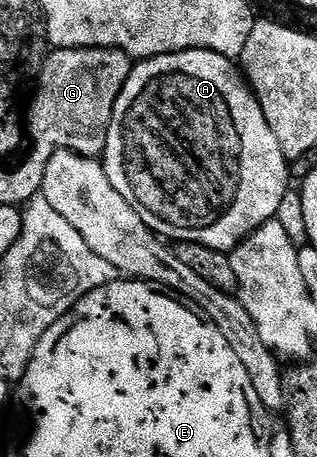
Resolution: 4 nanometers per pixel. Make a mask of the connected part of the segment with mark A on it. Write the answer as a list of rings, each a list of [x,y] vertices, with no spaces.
[[[193,49],[192,51],[174,51],[171,55],[158,55],[152,59],[145,59],[136,62],[131,68],[129,77],[125,81],[125,85],[121,89],[121,93],[117,97],[115,102],[115,108],[113,109],[113,117],[111,124],[107,130],[107,144],[103,150],[101,156],[101,162],[105,173],[109,177],[109,181],[113,185],[113,189],[117,189],[117,193],[121,193],[121,197],[125,197],[125,201],[129,201],[129,205],[139,216],[141,221],[145,221],[145,225],[156,235],[162,237],[167,241],[174,241],[175,243],[196,243],[197,245],[205,245],[209,249],[217,249],[218,251],[226,251],[228,253],[234,251],[235,246],[238,243],[242,243],[243,240],[248,239],[253,232],[261,225],[265,225],[270,219],[276,218],[280,213],[279,210],[283,207],[283,198],[287,195],[287,179],[289,180],[289,161],[281,153],[281,145],[277,141],[277,136],[273,133],[273,129],[269,129],[269,121],[265,121],[265,113],[261,113],[261,105],[255,100],[255,95],[247,85],[246,79],[243,78],[240,68],[236,66],[232,60],[224,57],[224,55],[218,55],[212,51],[206,51],[205,49]]]

